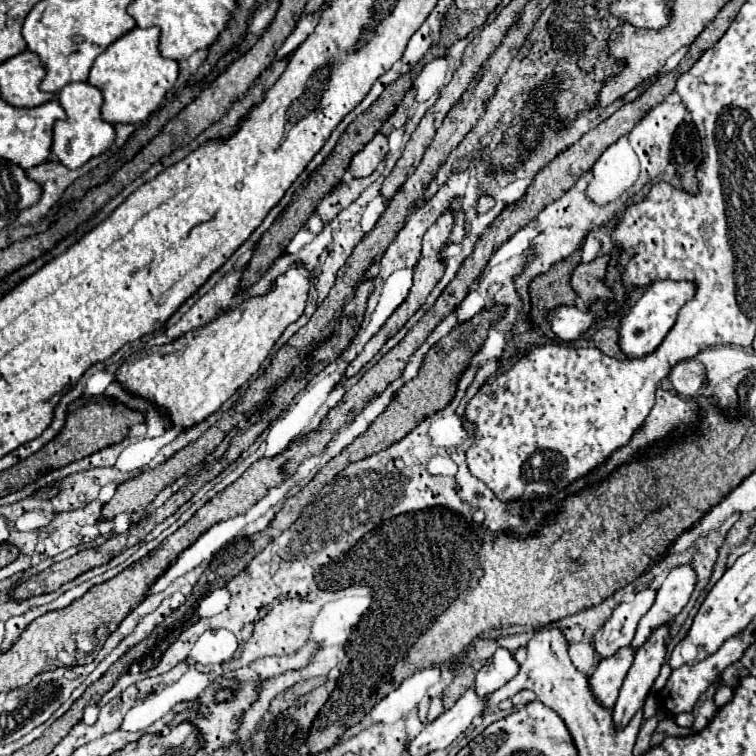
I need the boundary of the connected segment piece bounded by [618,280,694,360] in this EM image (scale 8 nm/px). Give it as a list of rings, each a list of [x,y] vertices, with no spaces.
[[[662,280],[662,282],[656,282],[656,284],[648,286],[648,290],[644,292],[644,296],[628,310],[628,314],[622,320],[622,326],[618,330],[620,350],[630,360],[644,358],[644,356],[652,354],[662,344],[662,340],[666,338],[666,334],[670,332],[670,328],[674,326],[678,310],[682,308],[682,304],[686,300],[692,298],[692,292],[694,292],[692,284],[674,282],[674,280]]]

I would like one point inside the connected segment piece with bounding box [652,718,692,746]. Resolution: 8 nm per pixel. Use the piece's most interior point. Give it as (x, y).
(666, 728)

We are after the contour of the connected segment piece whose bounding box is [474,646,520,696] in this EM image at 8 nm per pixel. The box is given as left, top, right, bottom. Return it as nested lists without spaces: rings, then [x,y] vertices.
[[[498,648],[494,652],[494,656],[490,660],[484,662],[484,666],[478,670],[476,674],[476,692],[480,692],[480,696],[486,696],[498,688],[502,688],[510,678],[516,676],[518,672],[518,662],[514,658],[514,654],[508,648]]]

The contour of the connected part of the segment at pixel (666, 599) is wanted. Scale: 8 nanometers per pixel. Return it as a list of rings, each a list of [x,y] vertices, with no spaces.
[[[678,566],[668,574],[668,578],[664,580],[664,584],[656,594],[656,602],[638,624],[636,636],[632,640],[632,648],[640,648],[640,644],[648,640],[654,628],[674,620],[682,612],[682,608],[688,604],[696,588],[696,582],[698,582],[698,576],[692,566]]]

